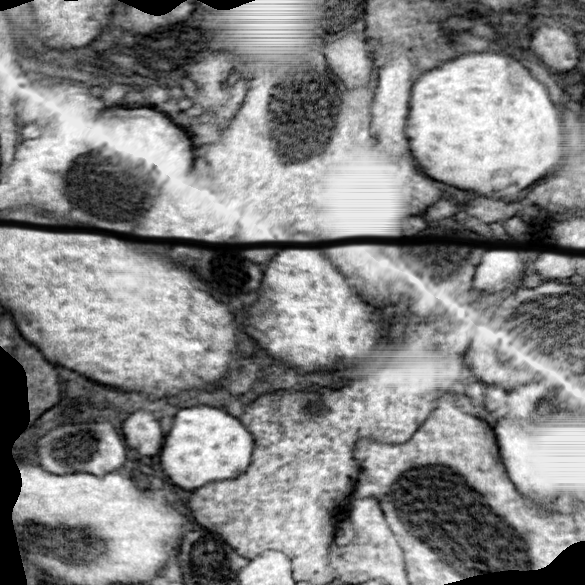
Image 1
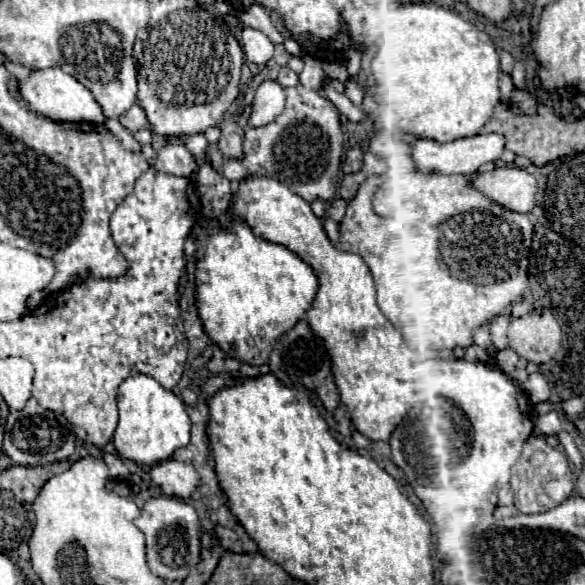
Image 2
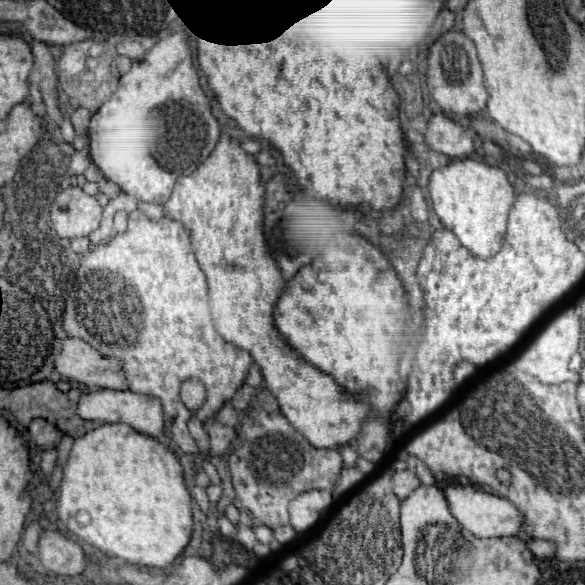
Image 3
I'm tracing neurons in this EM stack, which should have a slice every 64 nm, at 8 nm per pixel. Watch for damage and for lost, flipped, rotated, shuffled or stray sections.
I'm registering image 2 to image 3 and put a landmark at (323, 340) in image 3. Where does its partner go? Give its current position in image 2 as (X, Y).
(269, 270)

